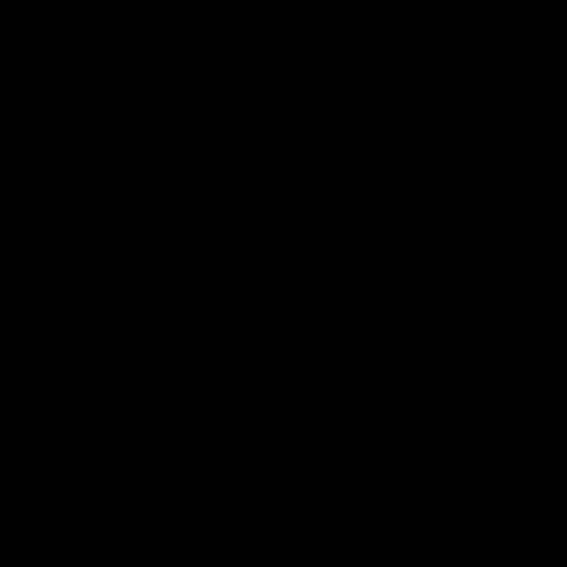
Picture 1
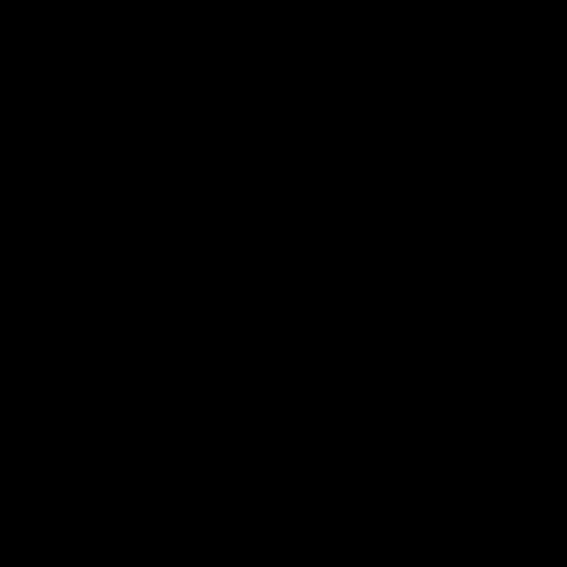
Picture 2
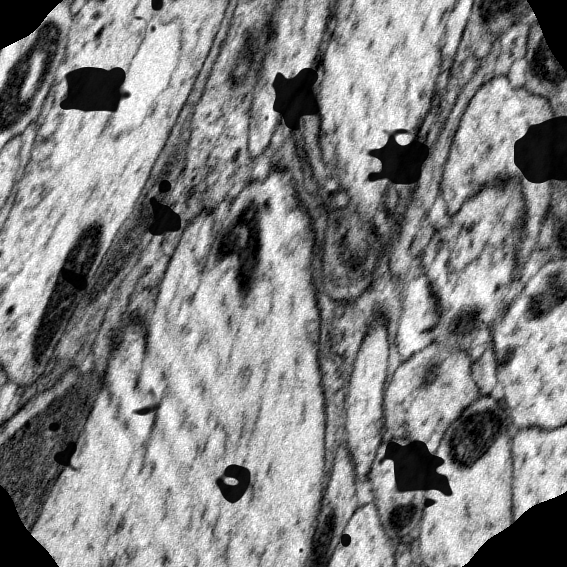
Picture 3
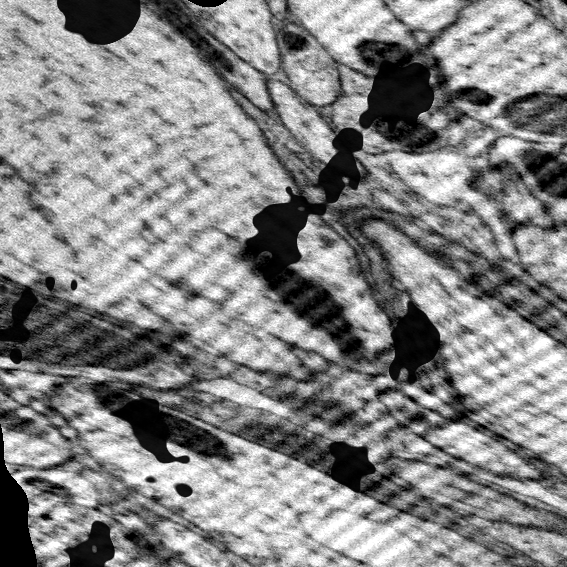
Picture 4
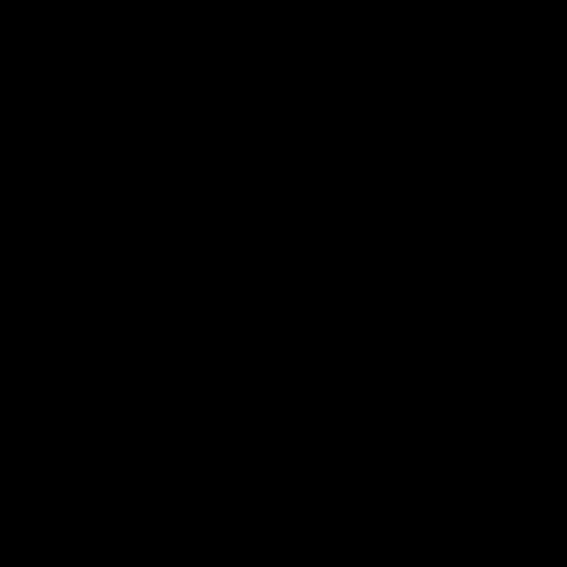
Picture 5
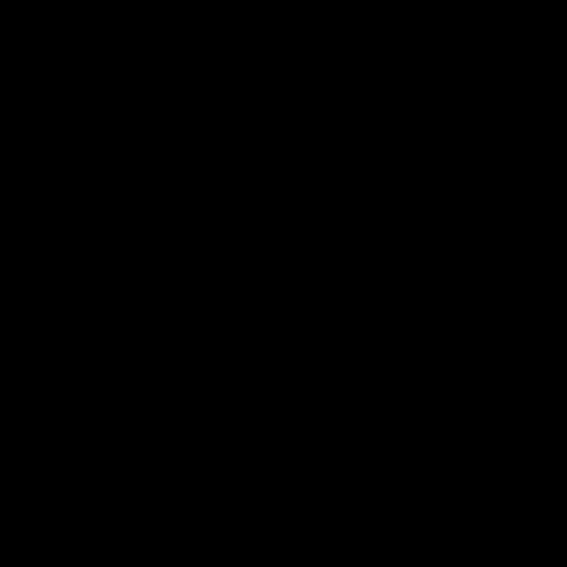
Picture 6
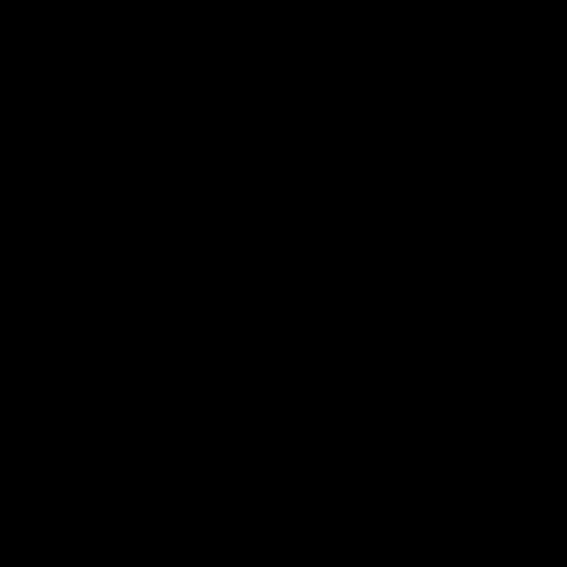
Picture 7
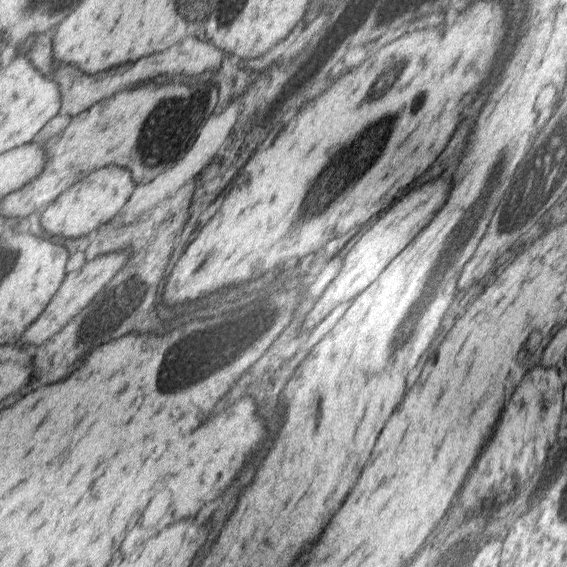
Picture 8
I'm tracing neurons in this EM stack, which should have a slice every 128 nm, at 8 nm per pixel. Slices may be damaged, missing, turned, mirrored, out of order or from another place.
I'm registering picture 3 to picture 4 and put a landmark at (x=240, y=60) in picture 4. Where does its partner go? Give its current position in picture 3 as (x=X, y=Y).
(x=345, y=529)

